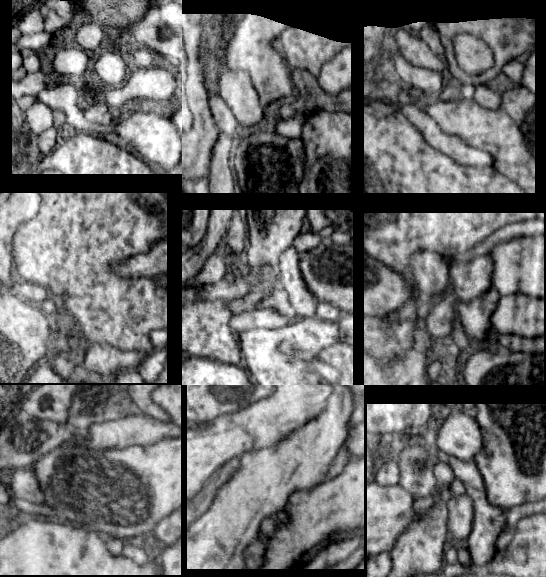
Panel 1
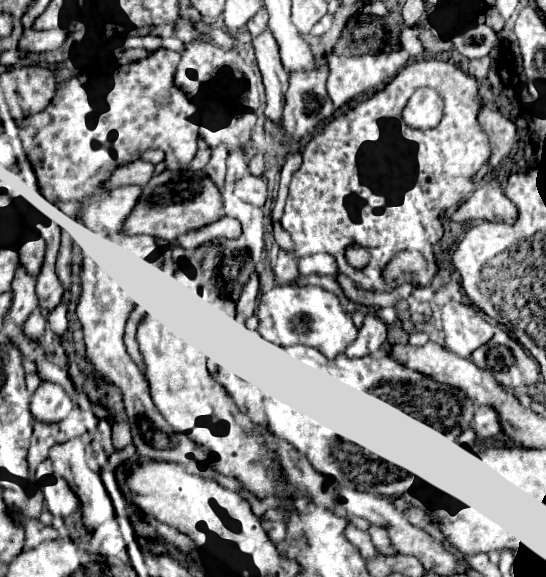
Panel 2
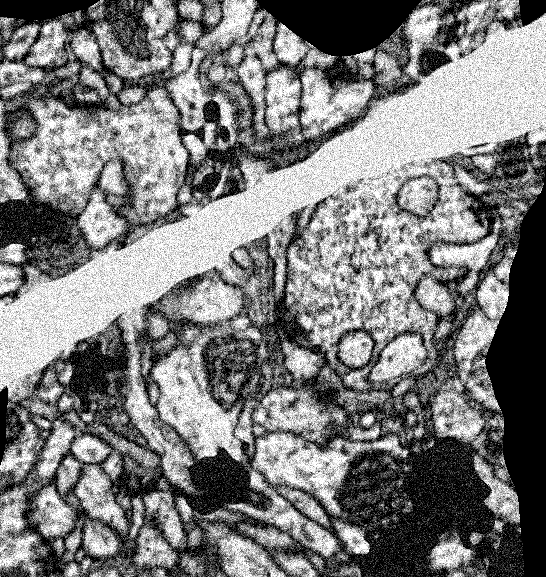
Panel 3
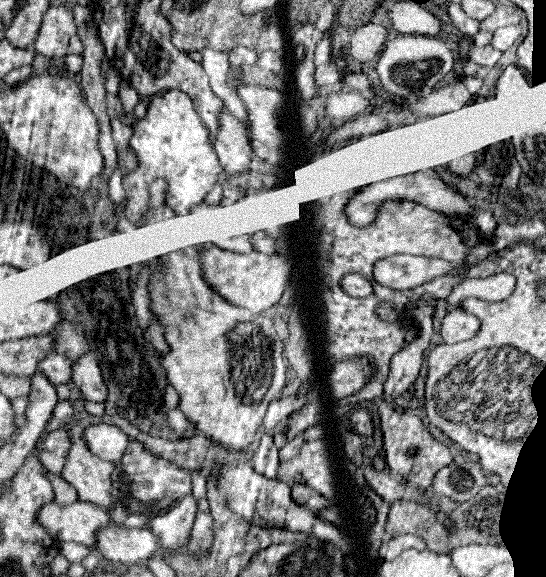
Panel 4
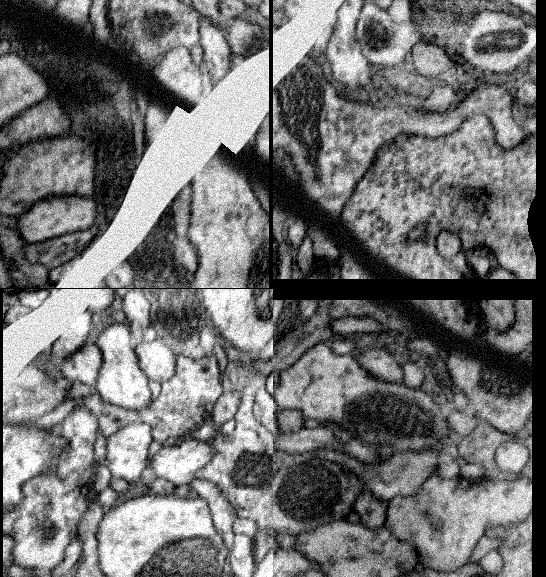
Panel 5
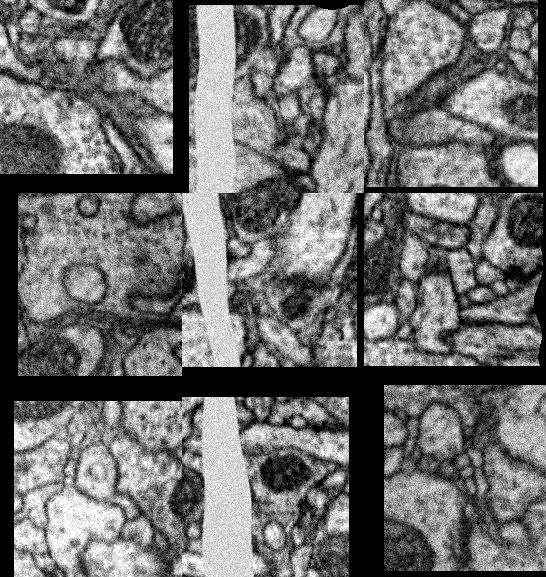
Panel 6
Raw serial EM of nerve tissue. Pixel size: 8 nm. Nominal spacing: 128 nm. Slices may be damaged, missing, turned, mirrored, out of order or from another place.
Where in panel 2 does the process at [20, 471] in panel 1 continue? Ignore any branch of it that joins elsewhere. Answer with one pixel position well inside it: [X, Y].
[487, 423]

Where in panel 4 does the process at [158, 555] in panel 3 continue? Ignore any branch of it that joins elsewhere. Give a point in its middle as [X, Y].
[173, 527]

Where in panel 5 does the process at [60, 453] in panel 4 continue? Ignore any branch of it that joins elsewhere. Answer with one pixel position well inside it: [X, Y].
[84, 368]

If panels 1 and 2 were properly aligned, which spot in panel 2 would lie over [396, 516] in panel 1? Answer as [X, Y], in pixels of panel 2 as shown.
[112, 483]

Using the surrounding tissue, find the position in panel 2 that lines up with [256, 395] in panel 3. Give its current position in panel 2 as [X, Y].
[256, 300]

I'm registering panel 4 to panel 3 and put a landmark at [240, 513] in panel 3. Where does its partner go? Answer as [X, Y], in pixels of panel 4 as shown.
[262, 528]

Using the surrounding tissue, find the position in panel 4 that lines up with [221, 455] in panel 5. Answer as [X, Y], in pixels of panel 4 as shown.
[195, 542]

